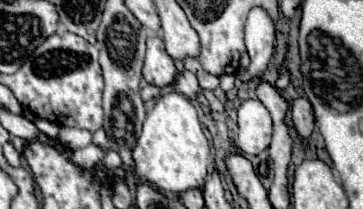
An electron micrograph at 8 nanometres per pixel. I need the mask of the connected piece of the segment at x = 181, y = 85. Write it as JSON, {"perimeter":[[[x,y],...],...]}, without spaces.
{"perimeter":[[[181,70],[181,72],[177,72],[175,80],[173,80],[171,84],[163,86],[155,98],[151,98],[151,100],[145,102],[145,106],[151,108],[151,106],[161,98],[161,96],[165,96],[165,94],[169,94],[169,92],[173,92],[173,90],[179,92],[179,94],[183,94],[183,96],[187,96],[189,100],[195,100],[195,96],[197,96],[197,92],[199,92],[197,76],[195,76],[193,72],[189,72],[189,70]]]}

